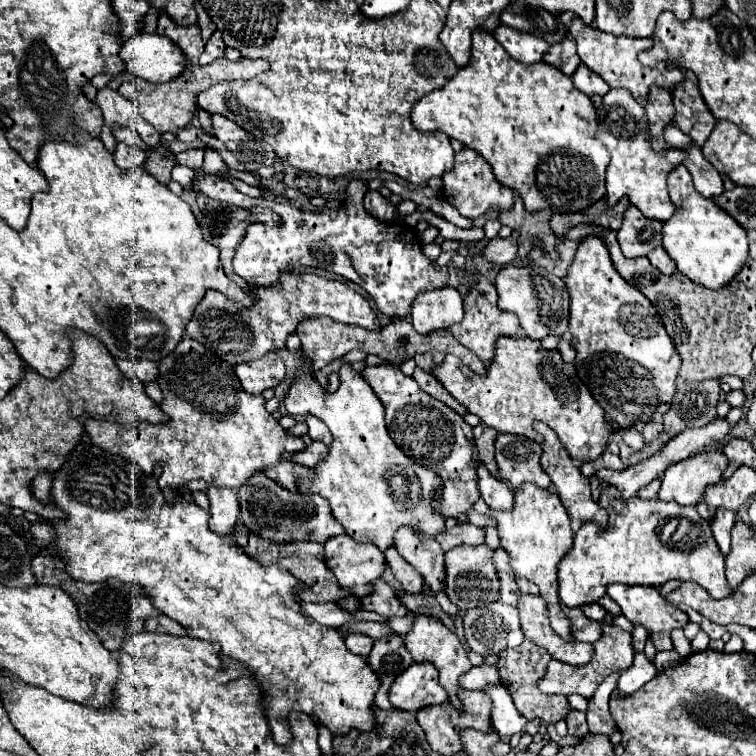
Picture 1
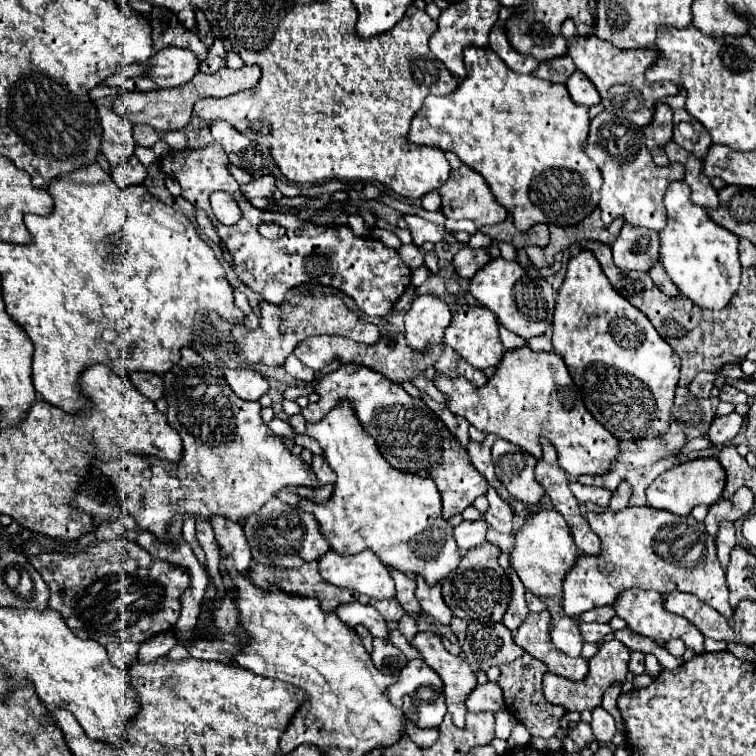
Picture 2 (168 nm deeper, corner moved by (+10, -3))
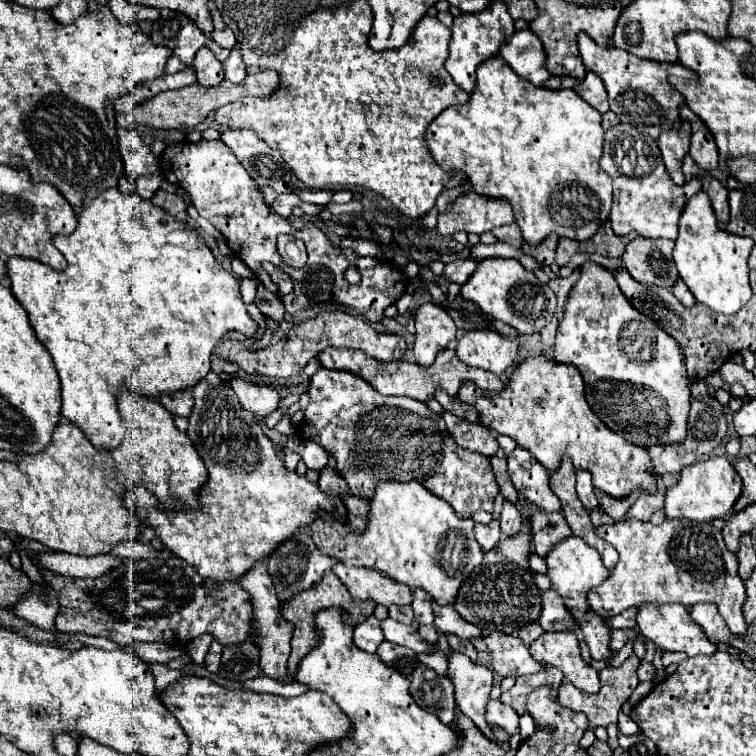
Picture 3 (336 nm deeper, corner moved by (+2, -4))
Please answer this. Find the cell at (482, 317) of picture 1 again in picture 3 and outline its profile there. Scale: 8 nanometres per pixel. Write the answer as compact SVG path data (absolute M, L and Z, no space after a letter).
M471 328L457 344L457 356L465 364L489 370L497 376L515 364L517 350L517 340L503 338L489 328Z

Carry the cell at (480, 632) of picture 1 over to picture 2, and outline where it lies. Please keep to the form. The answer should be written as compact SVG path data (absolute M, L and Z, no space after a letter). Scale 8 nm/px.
M471 621L467 629L467 637L463 643L463 657L465 661L473 667L473 671L487 671L493 665L505 665L511 663L513 659L519 659L525 651L515 645L513 633L503 625L503 623L481 623L481 621Z

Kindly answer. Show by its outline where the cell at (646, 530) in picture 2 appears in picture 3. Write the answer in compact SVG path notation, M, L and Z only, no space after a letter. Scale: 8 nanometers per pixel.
M665 518L661 524L651 524L643 520L621 520L611 526L599 526L597 534L617 548L619 554L619 562L609 572L607 580L587 594L587 604L597 616L611 618L631 606L647 602L677 602L685 606L713 602L729 630L737 636L745 634L747 624L741 614L745 584L737 576L735 554L727 550L721 532L711 522Z

